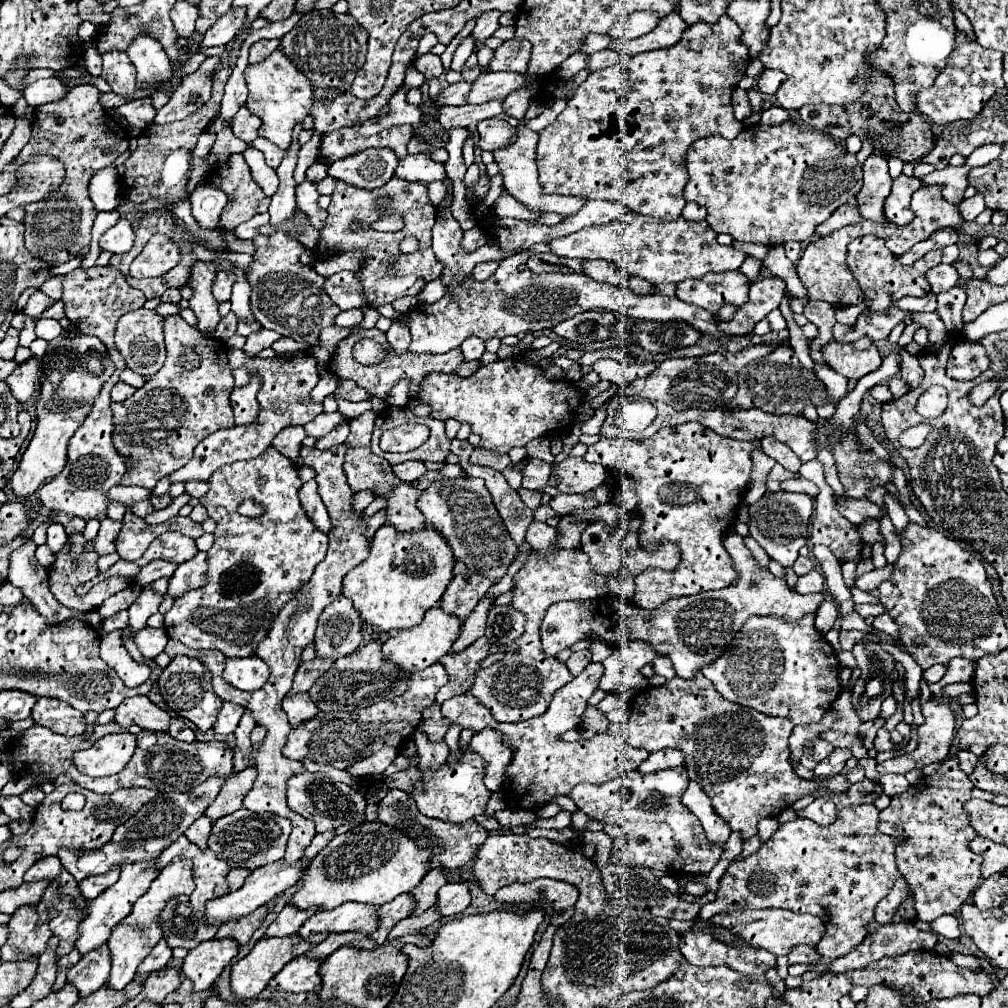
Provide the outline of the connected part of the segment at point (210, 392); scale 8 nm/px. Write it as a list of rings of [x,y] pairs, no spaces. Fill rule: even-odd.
[[[180,316],[164,318],[164,343],[168,356],[156,376],[146,380],[128,400],[112,404],[114,446],[116,450],[132,450],[138,458],[136,468],[124,474],[122,484],[126,486],[152,490],[160,478],[182,468],[192,458],[196,444],[204,436],[234,426],[234,412],[228,400],[234,378],[224,350],[226,344],[188,326]],[[188,352],[200,356],[200,366],[192,370],[182,366],[182,358]]]

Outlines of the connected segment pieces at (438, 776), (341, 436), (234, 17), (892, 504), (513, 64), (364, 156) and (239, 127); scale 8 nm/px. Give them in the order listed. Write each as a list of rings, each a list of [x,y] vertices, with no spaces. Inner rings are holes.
[[[464,748],[462,752],[464,752],[464,756],[458,764],[450,764],[450,766],[444,764],[436,772],[424,772],[422,784],[410,794],[416,800],[418,810],[424,812],[424,816],[456,824],[456,822],[464,822],[468,818],[474,818],[478,814],[484,814],[484,808],[486,808],[488,798],[492,794],[482,782],[484,760],[478,754],[470,752],[468,748]]]
[[[342,422],[342,424],[340,424],[340,426],[336,426],[336,428],[334,428],[334,430],[332,430],[328,436],[320,438],[320,440],[318,440],[318,444],[316,444],[316,448],[326,450],[326,448],[332,448],[332,446],[338,446],[338,444],[346,442],[348,434],[350,434],[348,422]]]
[[[230,10],[228,14],[224,14],[222,18],[218,18],[218,22],[200,38],[198,46],[200,48],[210,48],[210,46],[222,46],[228,44],[236,32],[242,28],[244,24],[244,12],[240,10]]]
[[[890,494],[884,496],[884,504],[886,504],[888,514],[890,514],[890,520],[892,520],[894,528],[896,528],[896,536],[898,536],[898,540],[902,540],[902,534],[904,534],[904,530],[908,526],[908,516],[906,516],[904,508]]]
[[[520,38],[506,40],[506,42],[502,42],[502,46],[498,46],[494,50],[494,58],[490,60],[488,68],[492,72],[520,72],[520,74],[526,74],[530,48],[532,48],[532,44],[528,40],[520,40]]]
[[[390,148],[364,150],[330,164],[330,176],[358,188],[376,188],[394,176],[398,156]]]
[[[240,106],[240,110],[232,118],[234,136],[238,136],[244,142],[252,142],[258,136],[258,128],[260,128],[260,118],[250,114],[246,106]]]

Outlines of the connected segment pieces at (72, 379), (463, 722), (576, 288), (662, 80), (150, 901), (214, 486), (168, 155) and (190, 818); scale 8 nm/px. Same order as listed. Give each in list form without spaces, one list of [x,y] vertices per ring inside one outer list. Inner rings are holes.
[[[70,328],[48,344],[48,350],[44,354],[44,376],[40,398],[36,402],[38,426],[18,464],[18,470],[12,474],[10,486],[14,494],[28,496],[36,492],[40,484],[54,478],[64,468],[66,444],[70,436],[78,430],[78,426],[84,422],[94,402],[94,396],[100,392],[100,386],[104,384],[104,380],[110,378],[112,372],[114,364],[108,358],[106,346],[94,336],[86,334],[78,336],[78,332]]]
[[[588,664],[582,674],[578,674],[568,686],[560,688],[550,702],[550,708],[538,716],[524,720],[522,724],[512,722],[496,722],[490,712],[476,702],[472,696],[454,696],[442,704],[442,716],[448,718],[450,724],[458,724],[462,728],[470,728],[474,734],[482,732],[484,728],[492,728],[502,732],[504,744],[514,748],[514,756],[504,768],[504,782],[502,782],[502,796],[506,798],[510,808],[520,810],[538,810],[548,804],[556,796],[566,796],[576,784],[590,782],[590,784],[604,784],[612,778],[618,778],[626,772],[636,770],[648,756],[646,750],[632,748],[628,744],[620,744],[616,736],[610,734],[596,734],[590,740],[582,742],[564,742],[560,740],[562,732],[578,726],[580,716],[588,706],[588,698],[598,688],[598,680],[602,676],[600,664]]]
[[[502,260],[498,270],[484,282],[466,280],[464,284],[447,287],[444,298],[430,306],[416,306],[408,312],[412,318],[410,334],[412,337],[409,351],[416,353],[444,354],[448,350],[458,348],[468,336],[476,336],[482,340],[488,338],[504,338],[510,334],[524,332],[540,332],[546,328],[554,328],[558,322],[572,318],[574,314],[588,310],[612,310],[640,320],[660,320],[670,322],[678,320],[690,324],[702,334],[720,338],[720,332],[714,314],[704,308],[696,308],[692,304],[684,304],[682,300],[670,296],[640,296],[628,288],[616,288],[610,284],[602,284],[592,280],[586,274],[534,274],[530,270],[518,272],[516,260]]]
[[[726,14],[716,24],[694,24],[684,40],[660,52],[626,56],[624,60],[592,72],[568,100],[556,122],[540,130],[536,164],[540,186],[546,194],[582,194],[592,200],[618,200],[638,214],[660,220],[676,220],[686,206],[682,196],[688,182],[684,154],[688,146],[704,136],[720,134],[736,138],[742,124],[734,118],[730,104],[732,90],[744,78],[750,64],[748,48],[740,42],[738,24]]]
[[[174,860],[166,868],[160,870],[158,878],[152,882],[148,892],[136,900],[130,916],[126,916],[118,926],[114,926],[110,938],[108,938],[108,948],[110,948],[110,958],[112,958],[112,970],[108,984],[114,990],[124,990],[128,982],[132,982],[138,964],[148,956],[152,946],[162,940],[162,928],[158,922],[158,914],[166,906],[166,900],[176,896],[176,894],[190,894],[194,890],[192,882],[192,862],[190,860]]]
[[[268,448],[262,456],[256,456],[252,460],[242,460],[242,462],[236,462],[236,464],[230,464],[230,466],[222,466],[218,468],[210,480],[208,480],[208,492],[200,498],[200,504],[208,510],[208,516],[216,522],[216,530],[214,530],[214,546],[206,552],[208,554],[208,572],[206,572],[206,584],[204,588],[198,588],[194,592],[186,592],[186,596],[178,596],[174,600],[174,606],[164,614],[164,628],[166,628],[166,634],[168,638],[172,640],[180,640],[184,646],[192,646],[192,648],[216,648],[216,650],[256,650],[256,644],[260,644],[260,640],[264,640],[264,636],[268,636],[270,628],[272,628],[272,622],[276,618],[276,614],[280,612],[280,608],[292,600],[292,594],[296,594],[312,576],[316,564],[320,564],[326,556],[326,548],[328,548],[328,536],[322,534],[320,530],[314,528],[314,524],[310,522],[310,518],[306,516],[306,512],[302,510],[300,506],[300,500],[298,500],[298,490],[302,486],[302,480],[298,478],[298,468],[292,466],[292,462],[282,456],[276,448]],[[244,500],[256,500],[262,504],[264,508],[264,514],[262,516],[256,516],[256,518],[246,518],[242,514],[238,514],[238,506],[244,502]]]
[[[220,68],[214,72],[212,78],[212,96],[210,100],[198,108],[194,114],[190,114],[184,120],[170,122],[164,126],[148,126],[138,136],[138,148],[130,154],[130,158],[124,162],[124,174],[122,174],[122,194],[134,202],[144,202],[148,198],[162,198],[164,202],[176,202],[184,198],[186,180],[190,174],[190,160],[192,160],[192,148],[196,146],[198,136],[204,132],[208,122],[218,114],[222,94],[224,94],[224,82],[228,80],[232,68]]]
[[[208,778],[204,784],[196,786],[190,792],[168,792],[168,794],[158,794],[154,800],[150,800],[148,804],[144,804],[144,808],[140,808],[140,812],[136,812],[136,816],[132,816],[130,820],[126,820],[124,824],[120,824],[112,836],[112,840],[102,846],[100,850],[82,850],[82,852],[72,852],[68,848],[62,848],[58,852],[60,862],[64,864],[64,868],[68,872],[72,872],[72,876],[80,882],[88,876],[96,876],[96,874],[104,874],[110,872],[114,866],[126,866],[132,862],[144,862],[144,860],[152,860],[156,858],[164,848],[168,848],[176,838],[180,838],[186,828],[204,814],[204,810],[214,802],[216,794],[222,788],[222,778]]]

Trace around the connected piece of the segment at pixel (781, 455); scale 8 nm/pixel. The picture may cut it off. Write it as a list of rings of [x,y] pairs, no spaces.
[[[766,436],[762,440],[762,450],[790,472],[798,472],[802,466],[802,460],[786,444],[780,444],[774,436]]]

